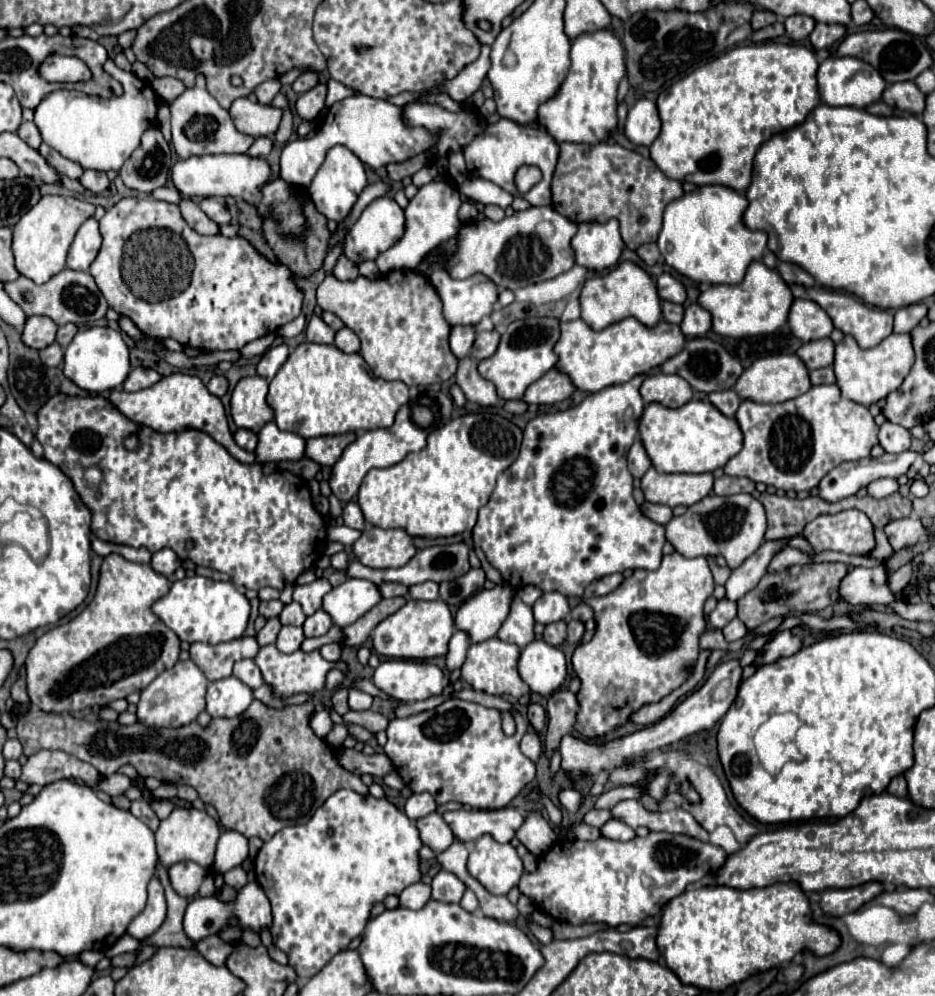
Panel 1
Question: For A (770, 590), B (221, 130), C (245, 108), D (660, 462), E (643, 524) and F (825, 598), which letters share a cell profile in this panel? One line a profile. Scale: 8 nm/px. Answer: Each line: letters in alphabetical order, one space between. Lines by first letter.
A F
B
C
D
E

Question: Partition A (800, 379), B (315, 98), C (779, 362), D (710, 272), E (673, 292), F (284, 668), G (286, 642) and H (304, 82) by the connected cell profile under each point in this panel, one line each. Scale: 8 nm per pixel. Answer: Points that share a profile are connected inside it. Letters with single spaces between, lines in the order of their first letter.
A C
B
D
E
F
G
H

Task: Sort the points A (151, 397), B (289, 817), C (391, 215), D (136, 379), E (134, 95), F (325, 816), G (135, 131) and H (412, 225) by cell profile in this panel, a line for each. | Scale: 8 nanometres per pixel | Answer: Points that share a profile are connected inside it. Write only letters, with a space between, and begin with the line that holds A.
A
B
C
D
E G
F
H

